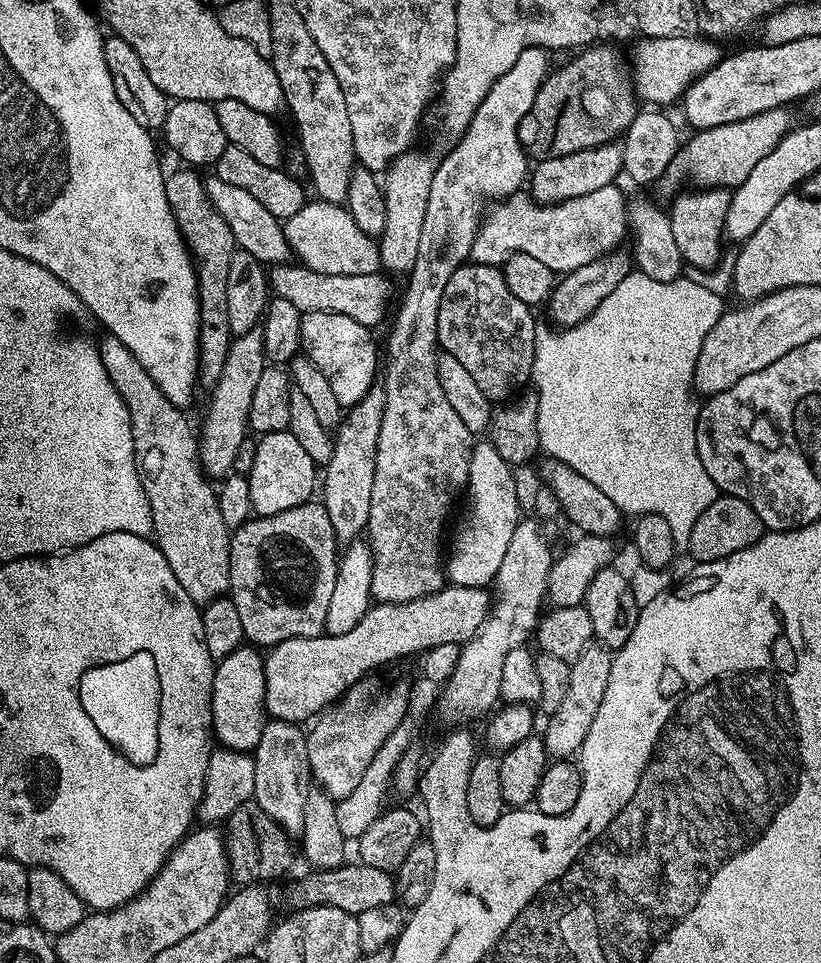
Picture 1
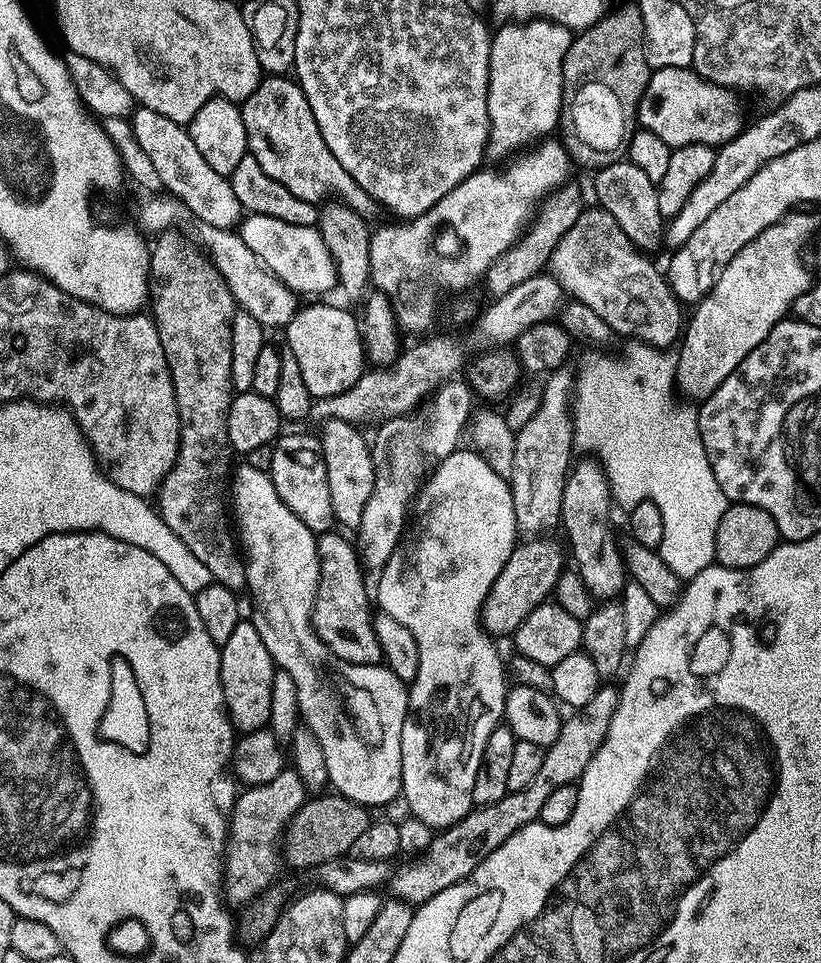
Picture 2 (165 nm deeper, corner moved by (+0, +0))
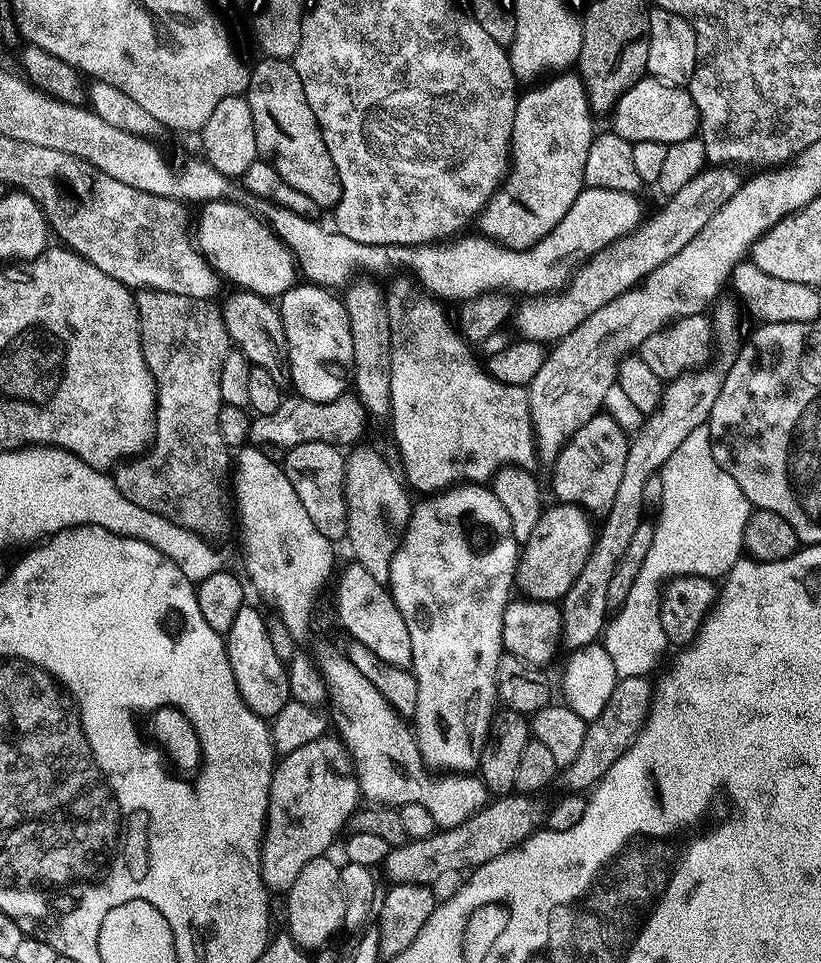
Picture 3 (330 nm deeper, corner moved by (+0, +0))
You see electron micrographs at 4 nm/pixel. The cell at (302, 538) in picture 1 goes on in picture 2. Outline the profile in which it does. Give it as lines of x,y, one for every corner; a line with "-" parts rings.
325,531
318,540
320,584
312,602
312,629
316,631
323,647
329,648
339,660
350,664
378,664
384,659
374,627
374,612
368,609
370,592
360,581
361,565
357,551
350,540
339,531

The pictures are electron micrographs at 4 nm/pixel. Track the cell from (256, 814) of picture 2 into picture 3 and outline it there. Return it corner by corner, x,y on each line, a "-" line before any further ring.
332,734
306,742
306,746
298,746
298,750
287,753
281,760
284,761
281,764
279,761
272,769
272,783
268,789
267,819
260,841
260,876
264,879
265,888
284,894
306,862
329,851
327,848
335,842
336,834
358,806
358,785
347,749

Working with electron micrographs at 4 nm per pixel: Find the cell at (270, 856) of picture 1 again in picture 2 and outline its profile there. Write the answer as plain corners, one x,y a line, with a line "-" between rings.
339,794
321,795
317,798
309,799
297,810
285,823
282,831
282,860
292,868
308,868
314,870
322,862
328,862
335,856
349,855
355,849
358,838
362,838
362,830
370,823
369,809
363,804
355,804
352,800

